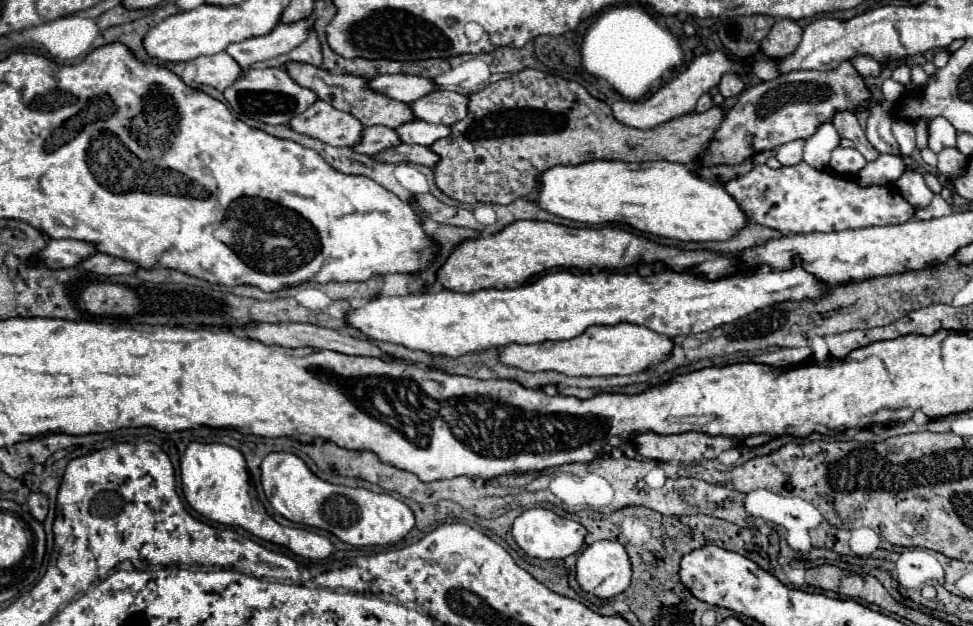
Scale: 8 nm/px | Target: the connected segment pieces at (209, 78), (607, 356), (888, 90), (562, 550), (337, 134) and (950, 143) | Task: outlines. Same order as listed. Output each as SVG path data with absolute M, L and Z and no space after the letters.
M222 51L220 55L198 57L194 59L194 63L198 67L196 81L204 85L212 85L218 91L228 89L242 77L242 67L226 51Z
M618 323L618 325L590 325L582 335L566 341L544 341L532 345L508 343L502 347L500 361L524 371L558 371L564 375L630 375L644 371L646 367L664 361L672 351L672 339L650 331L642 325Z
M886 79L884 81L884 87L882 87L882 93L884 93L884 99L888 101L896 101L896 93L900 95L904 91L904 87L900 83L896 83L894 79Z
M526 509L512 525L512 535L518 543L520 549L524 549L526 555L530 557L538 557L538 559L564 559L568 555L574 555L586 537L586 529L584 525L580 525L578 521L566 519L556 515L550 509Z
M320 99L304 113L296 115L290 121L290 127L294 131L320 139L334 147L358 145L362 141L362 131L364 131L364 125L356 117L344 111L338 111L336 107Z
M936 117L928 125L928 147L934 153L938 153L942 147L956 147L956 131L946 119Z

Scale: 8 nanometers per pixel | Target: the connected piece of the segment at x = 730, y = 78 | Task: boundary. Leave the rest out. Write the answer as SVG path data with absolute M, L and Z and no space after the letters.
M732 73L724 75L724 79L718 85L718 91L722 93L724 99L732 99L732 97L740 95L742 89L744 89L744 81L738 75L732 75Z

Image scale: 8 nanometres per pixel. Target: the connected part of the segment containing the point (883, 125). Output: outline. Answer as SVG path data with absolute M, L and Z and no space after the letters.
M880 105L870 107L870 117L868 117L868 141L872 147L880 153L890 153L890 155L900 155L898 143L890 131L890 115L884 113Z

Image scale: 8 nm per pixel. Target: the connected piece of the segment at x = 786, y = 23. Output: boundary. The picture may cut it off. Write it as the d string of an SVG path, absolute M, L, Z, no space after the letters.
M778 19L770 33L764 37L764 41L760 43L762 51L770 57L786 57L790 55L798 43L802 39L802 27L794 21L794 19Z

